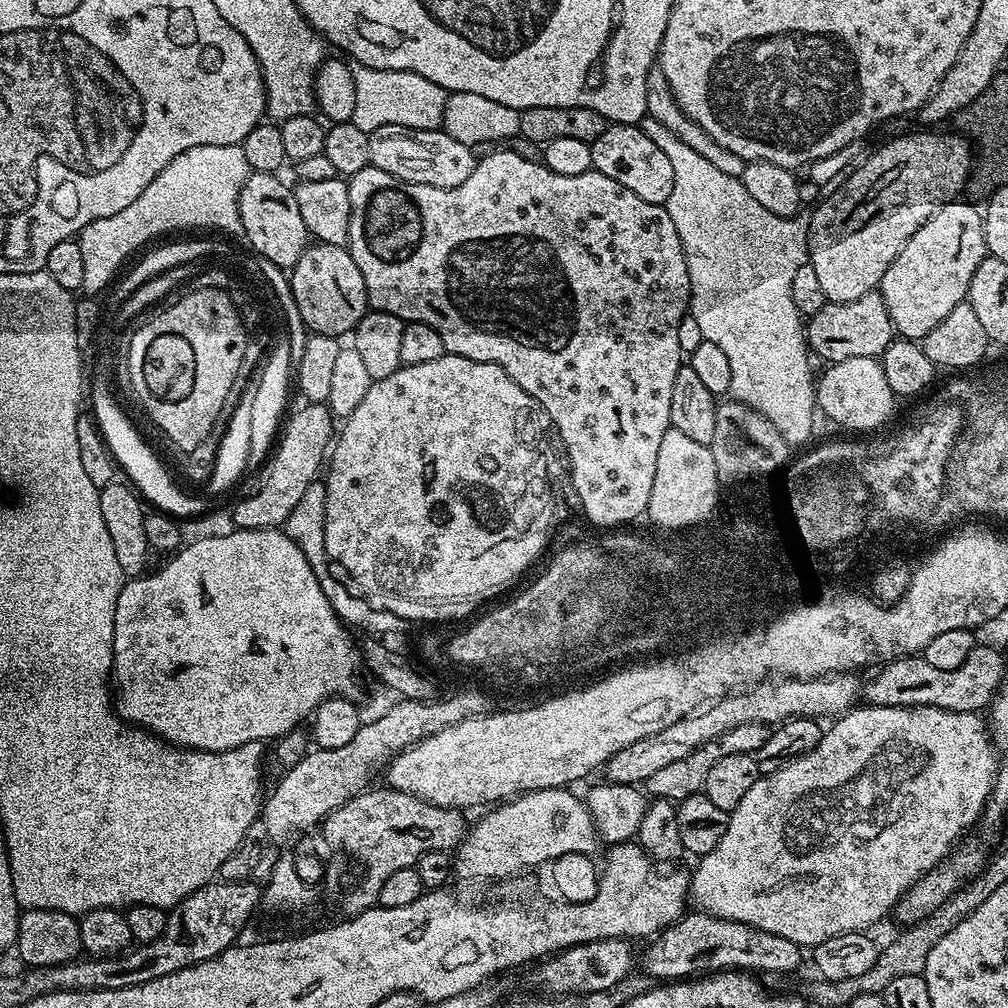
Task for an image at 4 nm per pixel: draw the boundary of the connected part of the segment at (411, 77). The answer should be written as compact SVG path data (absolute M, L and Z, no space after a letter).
M356 66L351 69L356 87L354 114L351 121L366 133L378 130L378 126L406 126L407 128L439 129L444 122L444 107L449 98L445 89L439 88L422 74L378 70Z

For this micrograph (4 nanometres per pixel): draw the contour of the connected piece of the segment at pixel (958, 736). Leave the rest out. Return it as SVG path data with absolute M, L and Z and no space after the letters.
M853 707L843 713L835 721L837 724L821 735L814 750L795 756L778 770L761 775L754 786L750 786L746 798L742 798L742 802L738 802L736 809L730 813L722 842L718 842L714 850L699 857L697 864L700 865L697 866L696 873L691 873L690 900L699 911L723 920L742 922L763 932L778 934L778 938L790 938L790 942L801 946L815 946L838 934L868 932L887 912L889 915L895 909L901 896L920 877L933 871L939 865L936 863L953 851L957 843L955 840L976 819L981 819L988 797L992 794L992 781L996 779L998 760L994 755L994 745L986 731L985 721L977 713L947 712L941 708L860 707Z

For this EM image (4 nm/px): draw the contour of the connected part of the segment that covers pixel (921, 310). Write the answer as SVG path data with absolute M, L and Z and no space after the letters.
M953 202L939 208L918 230L918 234L914 234L914 238L910 238L910 242L902 246L902 254L894 258L890 270L886 270L882 278L878 291L888 308L893 329L905 340L923 340L931 328L938 326L938 322L942 322L942 318L946 318L946 314L954 310L954 306L965 303L974 270L978 270L978 266L988 255L981 209L972 202L960 203Z

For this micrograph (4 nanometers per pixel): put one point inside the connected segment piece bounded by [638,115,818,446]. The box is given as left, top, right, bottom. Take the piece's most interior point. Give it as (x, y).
(741, 259)

